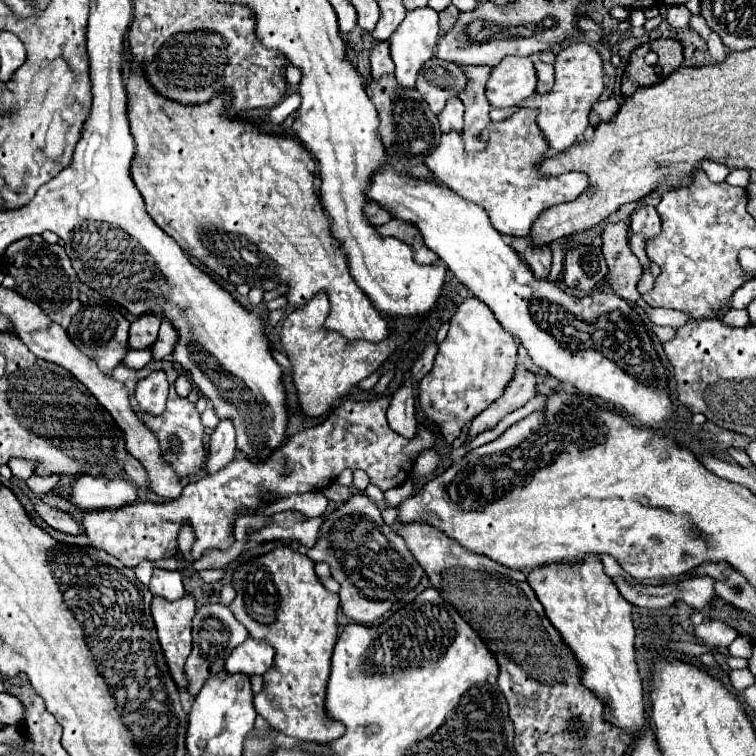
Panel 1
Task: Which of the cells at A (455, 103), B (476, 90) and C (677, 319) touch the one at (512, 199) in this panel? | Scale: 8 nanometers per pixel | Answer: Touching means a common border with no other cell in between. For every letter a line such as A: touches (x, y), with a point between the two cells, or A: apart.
A: touches (451, 130)
B: touches (480, 138)
C: apart

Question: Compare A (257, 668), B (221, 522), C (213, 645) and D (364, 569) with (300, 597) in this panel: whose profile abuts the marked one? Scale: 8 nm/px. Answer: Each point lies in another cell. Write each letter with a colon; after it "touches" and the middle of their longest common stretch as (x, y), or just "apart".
A: touches (272, 648)
B: apart
C: touches (239, 621)
D: touches (307, 556)

